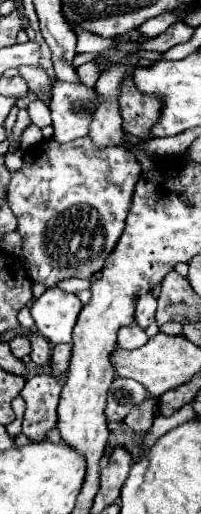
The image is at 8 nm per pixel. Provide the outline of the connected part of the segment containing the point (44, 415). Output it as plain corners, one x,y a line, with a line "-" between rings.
33,376
25,382
21,392
27,402
23,418
23,434
31,442
43,442
45,434
57,424
57,402
59,402
61,384
49,376

